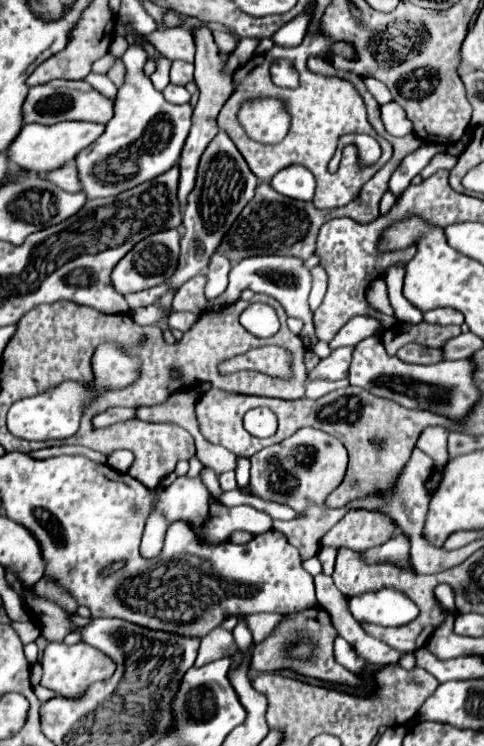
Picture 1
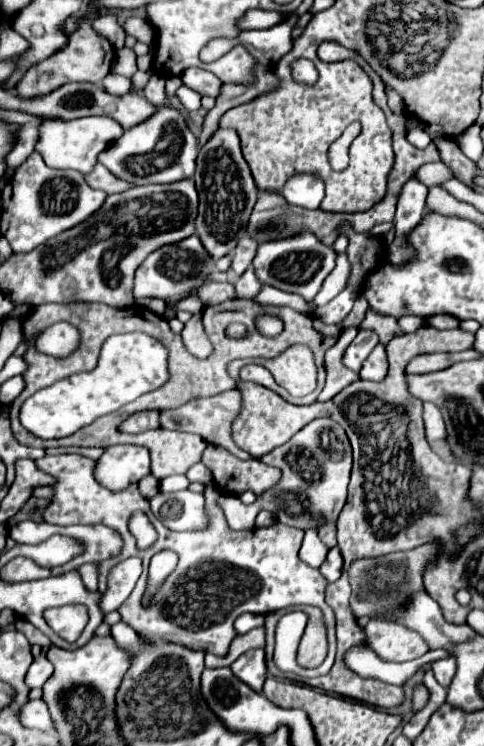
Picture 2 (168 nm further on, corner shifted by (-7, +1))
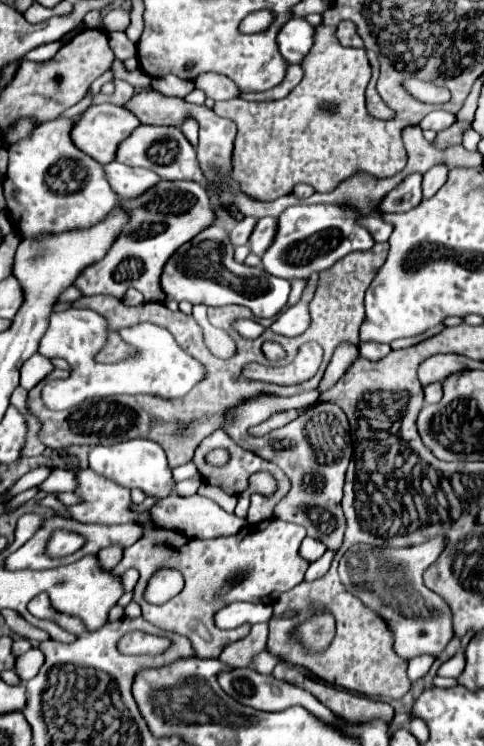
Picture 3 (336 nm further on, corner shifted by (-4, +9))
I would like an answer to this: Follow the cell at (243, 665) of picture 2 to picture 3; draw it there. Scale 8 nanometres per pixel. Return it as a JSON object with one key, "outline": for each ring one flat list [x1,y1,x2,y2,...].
{"outline":[[263,651,263,653,259,653,259,655,255,657,255,661,253,661,251,667,253,667,255,671,259,671,259,673,271,673,277,663,280,663,280,658,271,655,269,651]]}

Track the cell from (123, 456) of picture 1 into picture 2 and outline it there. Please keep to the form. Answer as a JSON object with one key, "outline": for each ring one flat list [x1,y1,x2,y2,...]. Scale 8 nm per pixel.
{"outline":[[114,445,98,459,96,479,114,491,138,483,150,473,150,457,146,447,138,445]]}

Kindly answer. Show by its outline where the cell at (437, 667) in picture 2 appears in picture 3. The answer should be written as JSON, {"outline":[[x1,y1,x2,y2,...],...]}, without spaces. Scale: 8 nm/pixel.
{"outline":[[459,651,455,657,451,657,447,663,441,665,439,669,439,675,441,677,459,677,465,669,465,653]]}

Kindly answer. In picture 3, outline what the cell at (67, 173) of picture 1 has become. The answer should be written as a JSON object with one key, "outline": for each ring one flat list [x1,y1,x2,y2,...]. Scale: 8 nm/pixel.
{"outline":[[117,161,105,165,105,171,107,171,107,181,111,183,113,191,119,193,123,199,135,199,161,181,161,177,149,169,127,167]]}

